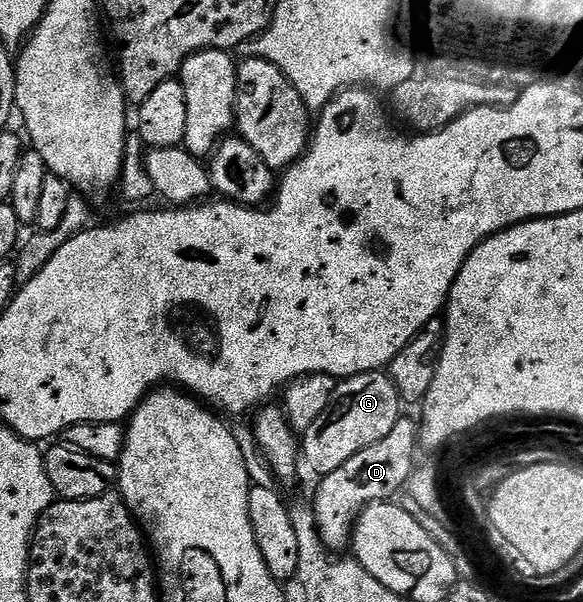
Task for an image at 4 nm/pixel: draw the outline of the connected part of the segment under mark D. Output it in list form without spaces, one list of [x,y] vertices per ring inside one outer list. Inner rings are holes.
[[[402,417],[378,441],[362,453],[354,453],[346,465],[334,469],[334,473],[323,476],[316,487],[316,500],[311,500],[310,506],[316,514],[316,532],[333,553],[344,553],[352,546],[352,532],[356,530],[356,523],[360,514],[371,503],[382,503],[400,495],[409,486],[412,472],[418,466],[416,447],[421,446],[420,428],[415,418]]]

